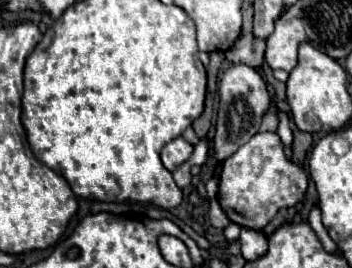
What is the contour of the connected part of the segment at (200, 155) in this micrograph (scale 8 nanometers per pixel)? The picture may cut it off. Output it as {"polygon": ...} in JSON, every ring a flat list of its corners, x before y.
{"polygon":[[206,138,202,139,197,145,194,146,193,153,188,159,188,163,193,167,195,165,202,166,209,157,209,144]]}

